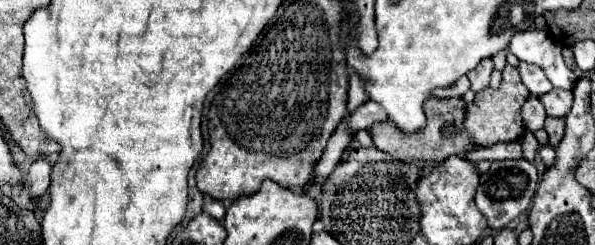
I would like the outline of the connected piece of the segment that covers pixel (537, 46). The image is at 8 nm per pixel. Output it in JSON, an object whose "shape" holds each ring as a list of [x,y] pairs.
{"shape":[[[525,30],[515,34],[509,44],[509,50],[519,60],[541,66],[555,88],[571,90],[575,86],[577,78],[563,62],[561,46],[551,38],[547,30]]]}

